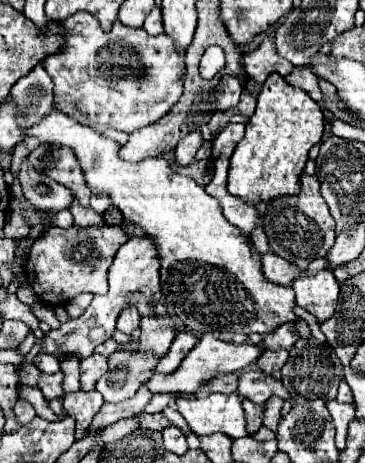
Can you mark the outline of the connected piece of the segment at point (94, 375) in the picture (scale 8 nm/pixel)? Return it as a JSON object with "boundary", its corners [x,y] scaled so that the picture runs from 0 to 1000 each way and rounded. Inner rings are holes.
{"boundary":[[[252,765],[219,786],[219,842],[258,842],[263,825],[296,803],[296,773]]]}

